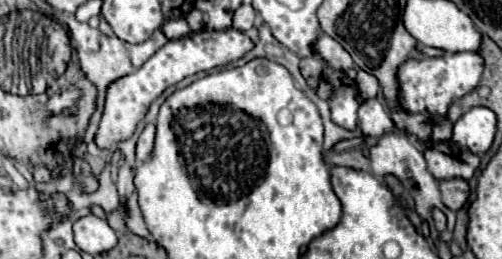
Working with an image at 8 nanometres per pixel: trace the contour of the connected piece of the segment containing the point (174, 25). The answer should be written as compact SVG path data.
M183 17L179 19L169 19L161 25L161 31L167 39L179 39L179 37L185 37L191 33L191 27L187 25L187 21Z

